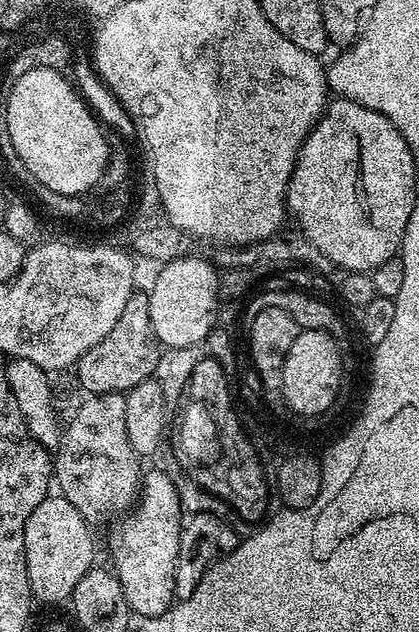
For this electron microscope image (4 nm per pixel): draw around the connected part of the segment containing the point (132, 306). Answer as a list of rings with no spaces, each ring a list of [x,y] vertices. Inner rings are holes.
[[[135,291],[124,306],[124,314],[112,326],[108,338],[96,342],[78,359],[76,373],[78,384],[86,394],[108,394],[109,392],[127,393],[140,382],[151,379],[156,370],[160,345],[152,330],[152,314],[148,314],[149,295],[145,291]]]

